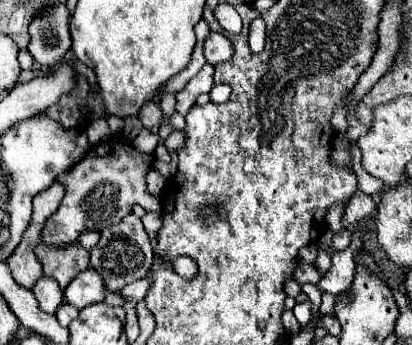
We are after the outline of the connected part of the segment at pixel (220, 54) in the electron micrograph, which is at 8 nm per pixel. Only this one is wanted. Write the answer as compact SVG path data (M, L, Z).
M210 32L206 42L204 42L204 58L208 64L216 66L220 62L230 60L230 54L234 54L234 50L230 50L230 40L222 34L214 34Z

